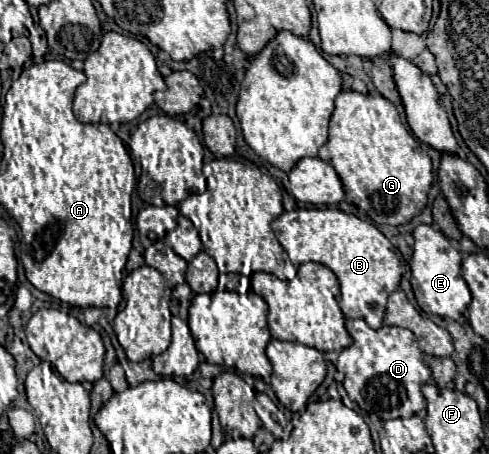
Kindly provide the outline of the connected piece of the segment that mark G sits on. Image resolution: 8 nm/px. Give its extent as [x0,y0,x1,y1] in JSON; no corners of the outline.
[319,92,433,226]

